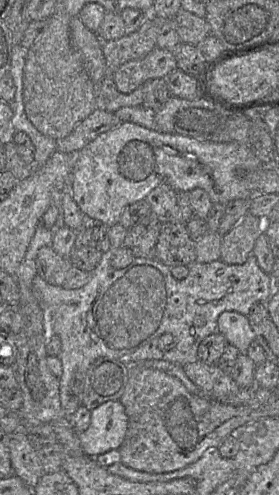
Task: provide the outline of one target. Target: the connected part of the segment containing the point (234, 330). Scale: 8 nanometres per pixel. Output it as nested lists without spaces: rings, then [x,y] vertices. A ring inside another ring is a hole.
[[[224,311],[218,316],[217,331],[240,353],[246,353],[248,346],[255,340],[247,316],[235,311]]]

